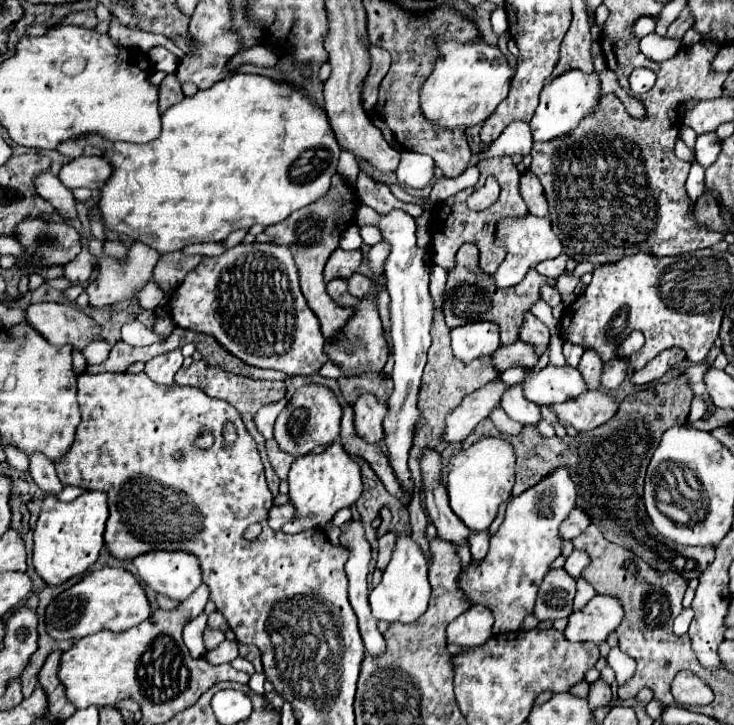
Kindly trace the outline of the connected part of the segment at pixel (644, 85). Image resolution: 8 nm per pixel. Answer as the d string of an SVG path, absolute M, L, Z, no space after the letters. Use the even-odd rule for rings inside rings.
M636 68L629 75L629 87L631 87L633 95L647 93L653 85L655 85L655 73L648 68Z

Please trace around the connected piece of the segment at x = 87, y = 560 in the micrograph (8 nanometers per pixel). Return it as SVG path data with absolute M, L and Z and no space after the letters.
M85 491L71 503L63 503L57 497L45 497L41 515L37 519L37 527L33 533L33 567L39 577L51 585L59 587L67 579L83 575L99 557L103 547L103 531L105 521L109 517L107 497L99 491Z

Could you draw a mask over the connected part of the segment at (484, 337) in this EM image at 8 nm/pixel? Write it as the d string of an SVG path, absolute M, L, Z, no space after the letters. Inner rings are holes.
M467 323L451 331L451 349L461 361L485 357L499 345L499 327L495 323Z

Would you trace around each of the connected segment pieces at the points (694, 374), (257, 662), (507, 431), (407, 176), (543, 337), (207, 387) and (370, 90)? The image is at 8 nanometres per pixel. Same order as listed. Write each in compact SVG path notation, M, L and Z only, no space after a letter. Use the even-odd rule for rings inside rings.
M697 363L697 365L691 365L691 367L687 369L685 377L689 379L689 383L691 383L693 391L695 391L697 395L701 395L705 401L709 401L709 405L711 405L711 411L713 411L711 397L709 397L707 389L705 389L705 383L703 383L703 373L705 373L705 369L709 369L709 363Z
M237 643L237 647L239 647L239 655L245 657L245 659L249 659L255 665L255 671L261 673L263 665L261 665L261 653L259 653L259 649L255 645L243 645L243 643Z
M495 407L493 413L491 413L491 417L493 417L495 427L497 427L503 435L519 435L521 429L523 429L523 425L517 423L517 421L513 421L511 417L507 417L507 413L505 413L501 407Z
M403 151L401 153L401 163L397 167L397 179L401 185L407 187L425 187L433 179L433 159L427 155Z
M525 313L523 327L521 327L521 341L533 345L535 355L541 357L549 345L549 329L533 313ZM529 317L531 317L531 321L527 321Z
M195 361L191 363L191 367L187 369L179 369L179 373L175 375L175 383L177 385L189 385L189 387L199 387L209 395L209 397L215 397L215 399L223 399L227 403L231 403L239 415L243 417L243 423L245 423L245 429L249 431L249 435L255 439L257 443L257 449L261 453L261 461L265 465L265 477L267 477L267 483L269 483L269 489L273 495L277 495L279 491L279 477L275 477L275 471L271 471L271 465L269 465L269 459L267 459L267 453L265 453L265 439L263 435L255 429L253 425L253 415L259 411L261 405L267 405L267 403L273 403L273 401L279 401L285 397L285 381L255 381L255 379L247 379L247 377L241 377L241 375L231 375L231 373L225 373L225 371L219 371L217 367L211 367L203 361Z
M373 45L369 47L369 55L371 56L371 67L363 83L361 101L365 111L373 113L378 99L377 89L390 68L391 56L385 49L379 49Z

